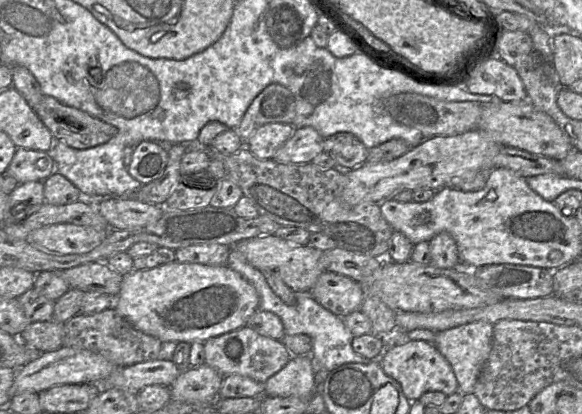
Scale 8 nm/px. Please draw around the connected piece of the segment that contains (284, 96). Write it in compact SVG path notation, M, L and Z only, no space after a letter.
M278 83L269 84L251 102L236 131L245 147L259 127L269 123L290 124L296 115L295 99L289 89Z

